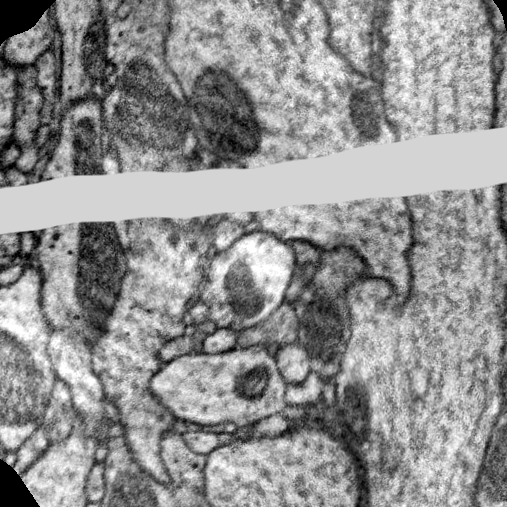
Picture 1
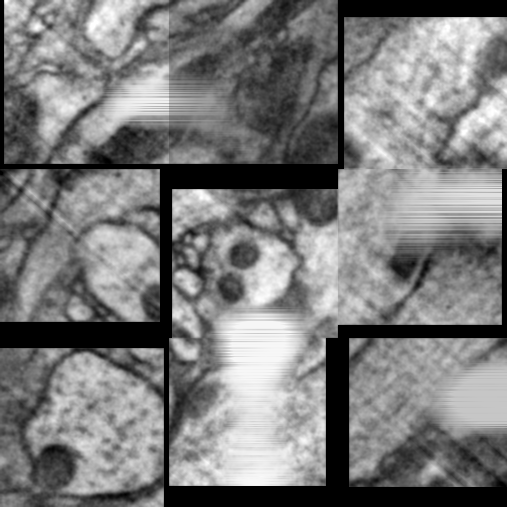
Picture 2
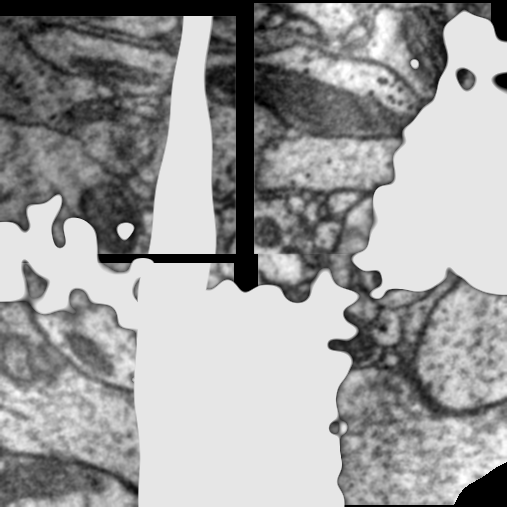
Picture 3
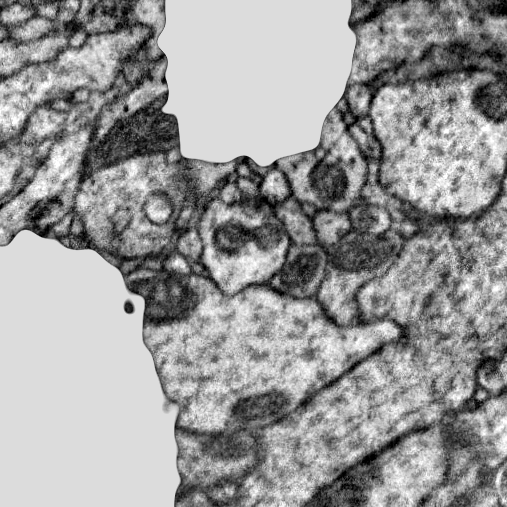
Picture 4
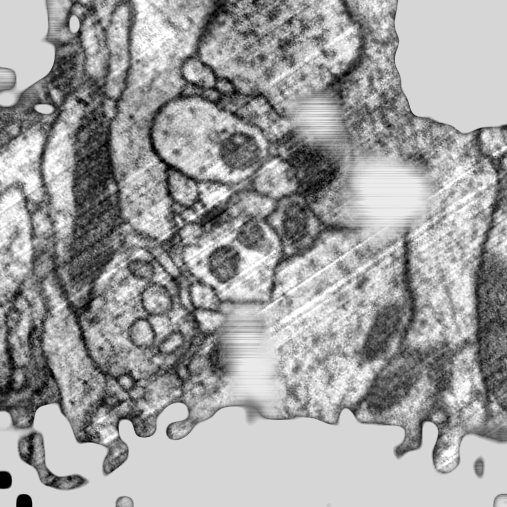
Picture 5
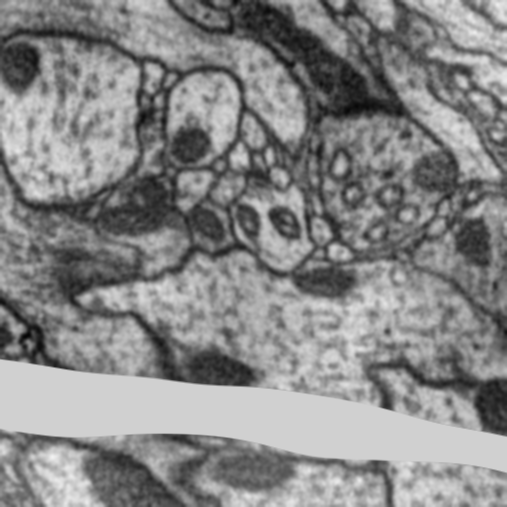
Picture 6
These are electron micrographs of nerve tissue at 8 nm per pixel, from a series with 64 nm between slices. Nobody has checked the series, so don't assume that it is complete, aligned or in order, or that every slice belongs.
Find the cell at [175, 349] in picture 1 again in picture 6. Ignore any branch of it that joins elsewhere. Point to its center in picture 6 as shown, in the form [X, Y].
[254, 134]

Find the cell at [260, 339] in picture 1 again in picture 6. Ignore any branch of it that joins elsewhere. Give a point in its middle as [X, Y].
[230, 186]

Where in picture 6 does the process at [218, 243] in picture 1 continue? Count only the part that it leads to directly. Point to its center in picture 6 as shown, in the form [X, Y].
[320, 227]

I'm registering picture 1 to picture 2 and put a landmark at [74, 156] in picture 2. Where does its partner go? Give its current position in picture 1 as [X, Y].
[65, 343]

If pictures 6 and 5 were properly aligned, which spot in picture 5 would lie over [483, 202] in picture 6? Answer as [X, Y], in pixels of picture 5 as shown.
[101, 417]

